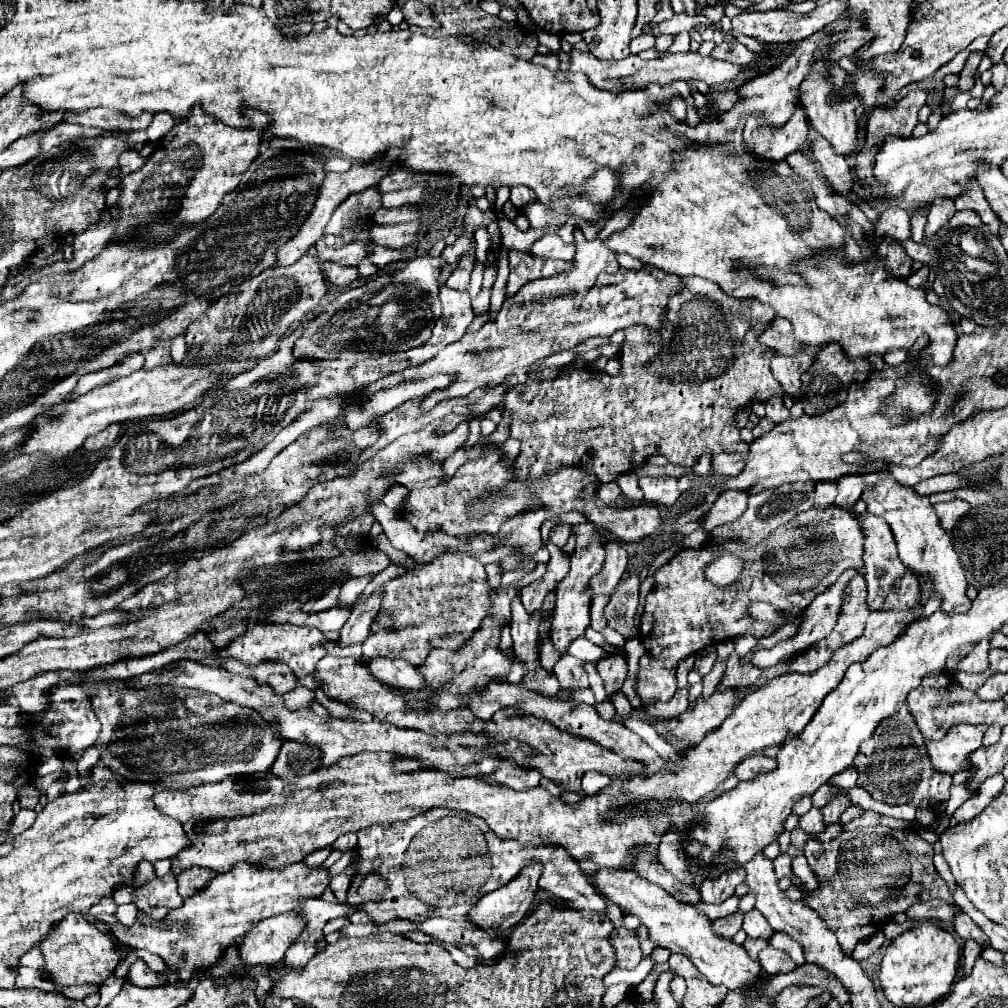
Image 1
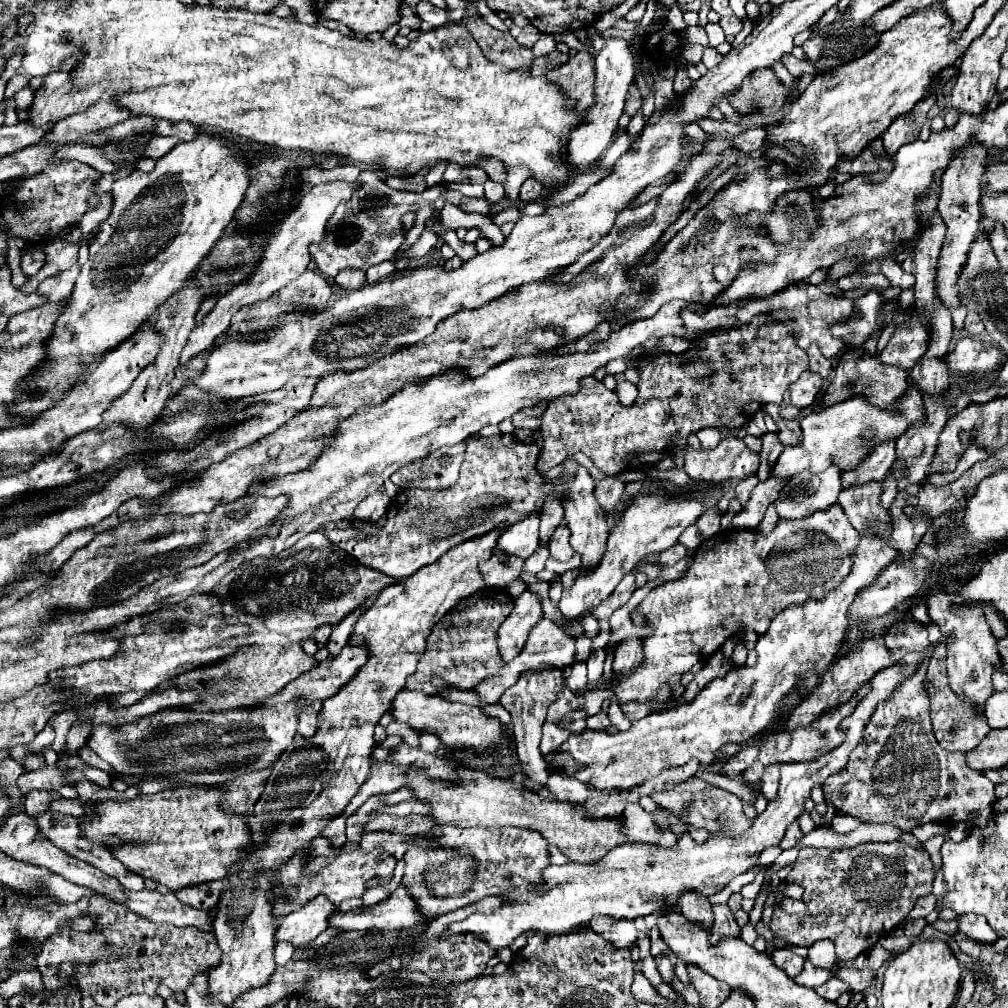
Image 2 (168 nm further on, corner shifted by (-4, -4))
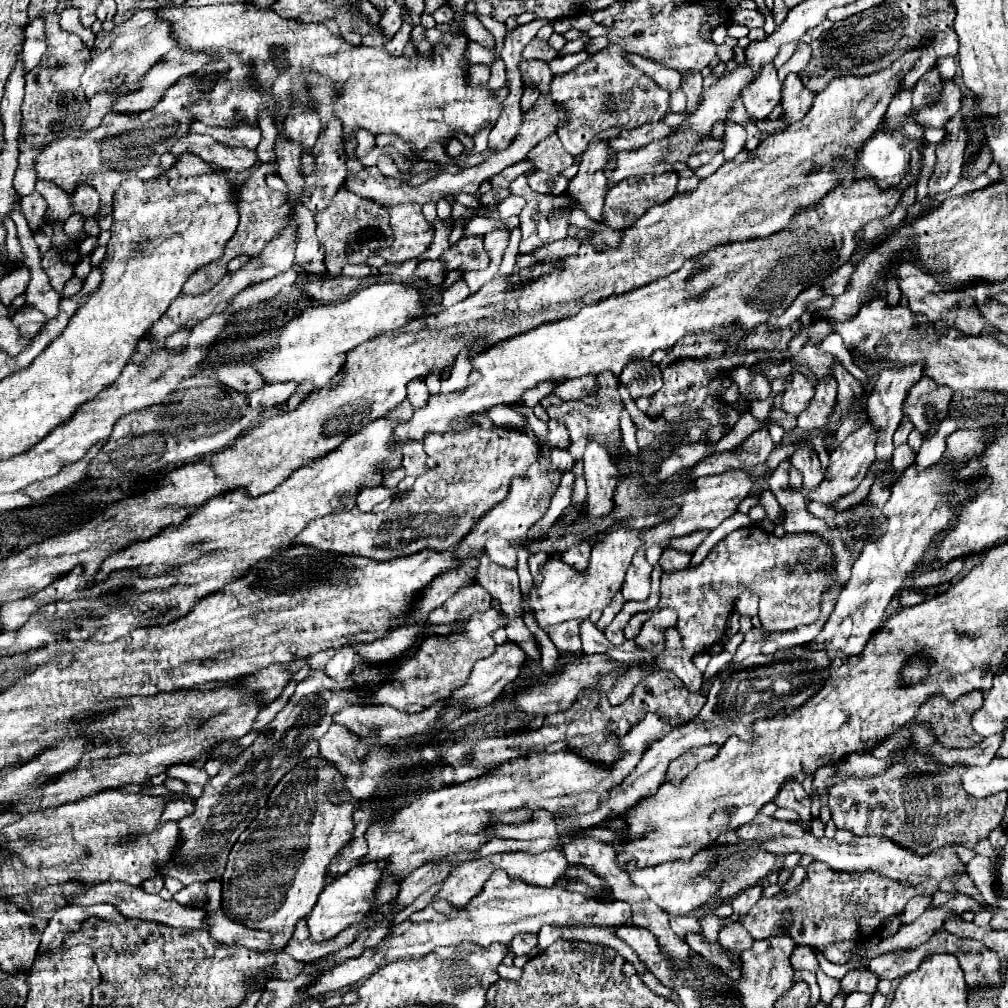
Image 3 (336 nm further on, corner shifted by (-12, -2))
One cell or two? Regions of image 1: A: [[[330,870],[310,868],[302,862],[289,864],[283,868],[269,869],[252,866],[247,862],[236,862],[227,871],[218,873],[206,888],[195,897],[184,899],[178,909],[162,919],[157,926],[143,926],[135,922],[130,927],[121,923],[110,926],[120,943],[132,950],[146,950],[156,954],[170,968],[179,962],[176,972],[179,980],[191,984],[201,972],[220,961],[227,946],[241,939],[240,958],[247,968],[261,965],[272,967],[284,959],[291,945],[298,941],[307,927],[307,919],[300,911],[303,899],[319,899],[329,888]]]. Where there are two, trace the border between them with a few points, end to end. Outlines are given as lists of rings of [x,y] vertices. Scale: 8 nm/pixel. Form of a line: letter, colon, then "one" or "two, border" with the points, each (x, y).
A: two, border (296, 910), (287, 910), (266, 917), (240, 938)

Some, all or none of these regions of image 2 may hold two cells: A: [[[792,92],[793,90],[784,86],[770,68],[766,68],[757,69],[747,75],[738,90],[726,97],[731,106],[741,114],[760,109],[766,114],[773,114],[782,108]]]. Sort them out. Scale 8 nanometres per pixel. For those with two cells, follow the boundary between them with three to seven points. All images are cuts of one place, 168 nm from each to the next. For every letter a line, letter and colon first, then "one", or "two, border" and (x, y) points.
A: one

